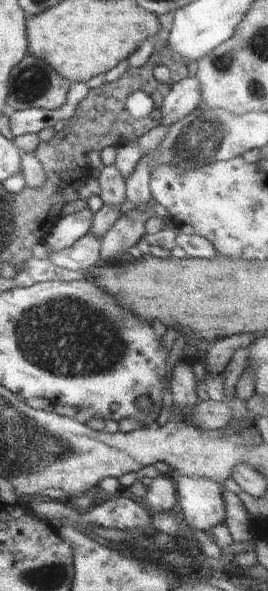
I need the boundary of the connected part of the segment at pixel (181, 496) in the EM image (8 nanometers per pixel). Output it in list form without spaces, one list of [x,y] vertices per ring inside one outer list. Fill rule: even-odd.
[[[176,476],[177,509],[183,515],[186,527],[200,529],[200,531],[211,530],[218,524],[224,524],[226,519],[226,507],[222,488],[216,481],[206,477],[184,477]]]

